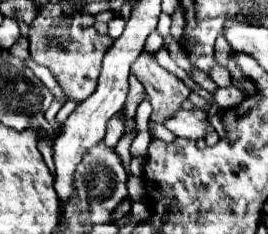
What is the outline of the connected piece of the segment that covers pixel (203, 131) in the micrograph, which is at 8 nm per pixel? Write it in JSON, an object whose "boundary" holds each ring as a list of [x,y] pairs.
{"boundary":[[[179,109],[179,113],[175,113],[175,117],[171,117],[165,123],[165,127],[173,131],[173,135],[177,137],[189,137],[193,141],[199,141],[207,137],[209,117],[203,109],[193,109],[193,111]]]}

